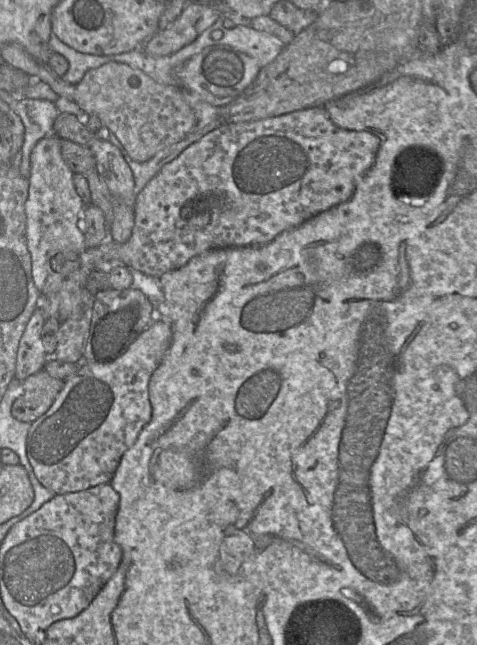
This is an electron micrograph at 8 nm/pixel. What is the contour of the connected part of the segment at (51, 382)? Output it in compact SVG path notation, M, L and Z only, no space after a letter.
M44 369L27 377L12 404L12 416L32 423L45 414L62 390L65 382L50 376Z

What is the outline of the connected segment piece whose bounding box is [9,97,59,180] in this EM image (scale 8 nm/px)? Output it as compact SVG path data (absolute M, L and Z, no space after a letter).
M24 97L9 106L20 117L24 126L19 172L23 178L29 180L31 152L40 139L52 133L59 112L54 102L45 99Z

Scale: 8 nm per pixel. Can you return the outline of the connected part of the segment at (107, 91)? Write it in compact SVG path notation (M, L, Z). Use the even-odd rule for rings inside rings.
M114 61L87 71L81 81L75 85L73 101L86 115L96 115L136 162L148 161L159 151L181 141L195 124L195 115L184 100L180 86L157 83L141 70Z

